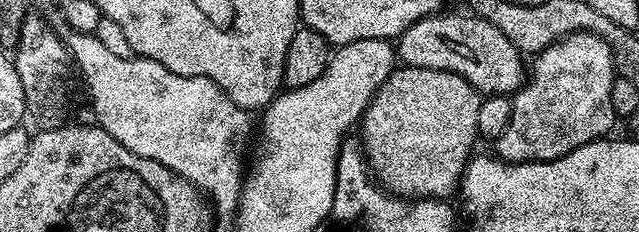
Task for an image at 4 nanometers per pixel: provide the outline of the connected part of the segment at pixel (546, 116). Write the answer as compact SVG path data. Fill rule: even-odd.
M572 32L570 36L566 36L563 40L554 40L551 46L547 46L541 52L536 53L532 60L531 71L528 73L525 83L516 92L512 93L511 122L507 122L507 130L503 130L503 134L495 142L495 148L497 148L495 152L500 159L510 164L522 164L525 160L558 160L567 154L571 154L571 150L575 150L592 140L608 137L612 133L609 131L612 130L613 123L615 123L613 107L611 106L611 86L615 79L615 65L613 63L613 46L610 41L599 38L590 32Z

